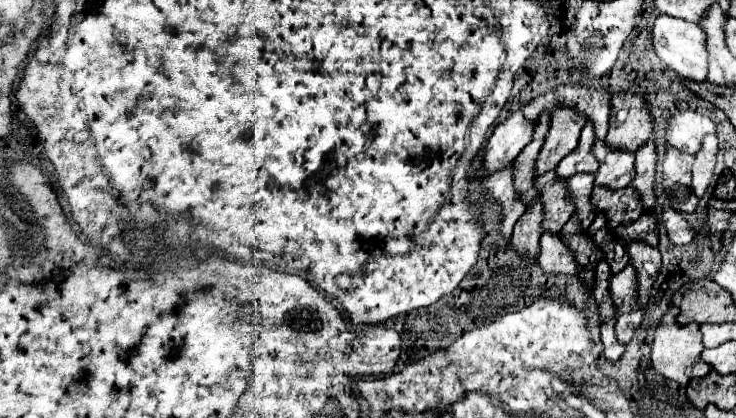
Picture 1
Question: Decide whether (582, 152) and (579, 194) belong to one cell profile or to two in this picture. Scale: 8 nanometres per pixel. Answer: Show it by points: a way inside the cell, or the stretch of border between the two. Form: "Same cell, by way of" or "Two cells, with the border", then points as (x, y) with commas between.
Two cells, with the border (565, 180), (568, 177), (571, 177), (572, 175), (577, 175), (580, 173), (594, 173)

